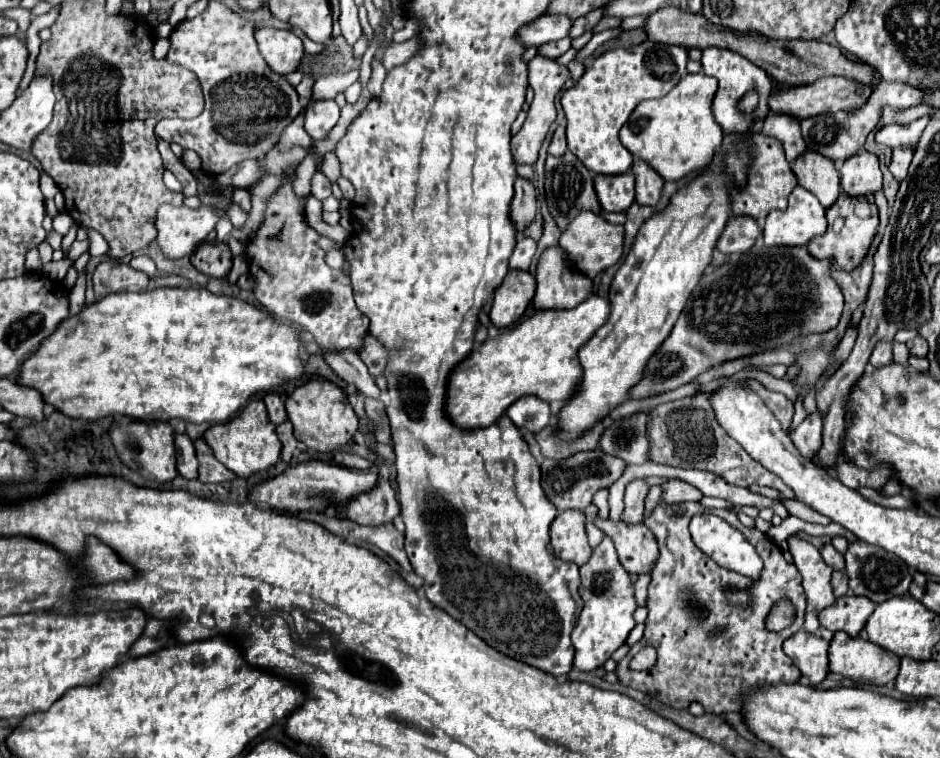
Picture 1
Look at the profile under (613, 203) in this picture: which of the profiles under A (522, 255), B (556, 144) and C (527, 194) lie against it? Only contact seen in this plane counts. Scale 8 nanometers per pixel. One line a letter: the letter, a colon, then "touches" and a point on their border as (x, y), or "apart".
A: apart
B: apart
C: apart

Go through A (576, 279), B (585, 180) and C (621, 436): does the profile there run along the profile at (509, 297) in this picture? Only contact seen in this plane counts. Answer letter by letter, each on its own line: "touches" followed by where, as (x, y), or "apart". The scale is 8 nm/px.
A: touches (535, 290)
B: apart
C: apart

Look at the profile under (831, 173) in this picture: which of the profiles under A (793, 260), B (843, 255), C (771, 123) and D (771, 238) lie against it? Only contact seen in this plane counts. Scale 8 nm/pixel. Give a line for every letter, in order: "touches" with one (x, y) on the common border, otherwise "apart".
A: apart
B: touches (835, 201)
C: touches (798, 156)
D: touches (813, 194)

